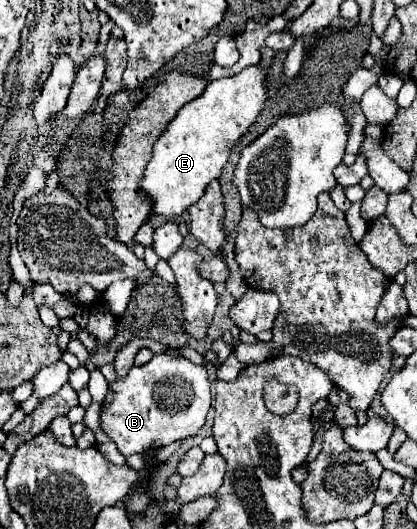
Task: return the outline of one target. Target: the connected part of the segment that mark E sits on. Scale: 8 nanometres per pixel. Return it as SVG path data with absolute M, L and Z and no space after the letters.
M261 50L261 62L243 72L209 82L205 92L185 104L169 128L153 146L153 158L145 168L141 190L153 196L153 212L163 216L177 216L187 206L195 204L205 186L221 176L223 166L231 156L233 144L249 130L267 100L267 72L273 66L275 52Z

